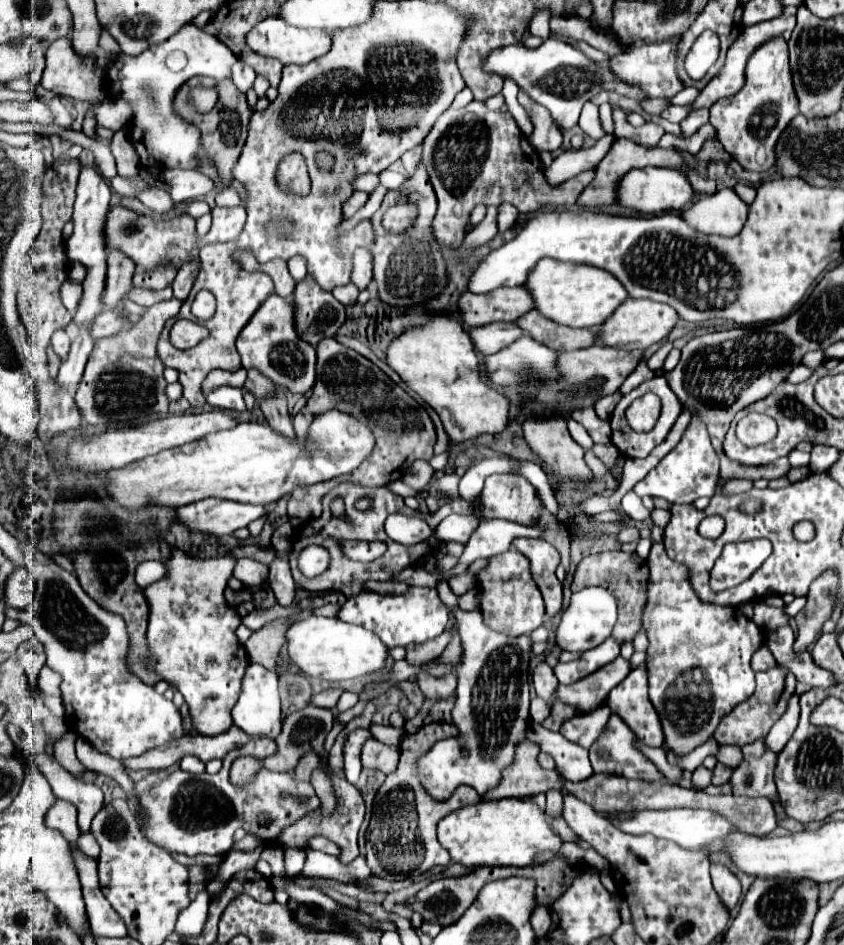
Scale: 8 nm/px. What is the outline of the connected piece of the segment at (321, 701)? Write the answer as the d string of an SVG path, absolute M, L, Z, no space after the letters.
M325 690L325 692L319 692L313 696L313 704L319 706L319 708L335 708L339 698L341 698L343 690Z

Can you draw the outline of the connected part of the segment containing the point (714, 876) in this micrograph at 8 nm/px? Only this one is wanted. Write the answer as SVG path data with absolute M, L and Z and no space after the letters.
M711 864L711 880L713 888L719 892L723 904L731 910L737 906L741 898L741 882L739 878L723 864Z

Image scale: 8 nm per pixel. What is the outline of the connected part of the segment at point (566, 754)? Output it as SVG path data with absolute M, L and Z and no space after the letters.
M541 724L527 726L527 740L535 742L545 754L553 756L557 768L561 768L563 776L571 782L581 782L593 774L587 750L569 742L559 732L551 732Z

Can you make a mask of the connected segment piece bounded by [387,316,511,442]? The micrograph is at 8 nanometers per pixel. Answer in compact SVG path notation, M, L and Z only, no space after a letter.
M435 316L423 328L411 328L395 338L387 350L387 364L417 392L441 418L447 434L455 442L479 434L501 434L509 424L511 402L505 394L483 380L481 360L463 326L451 316Z

